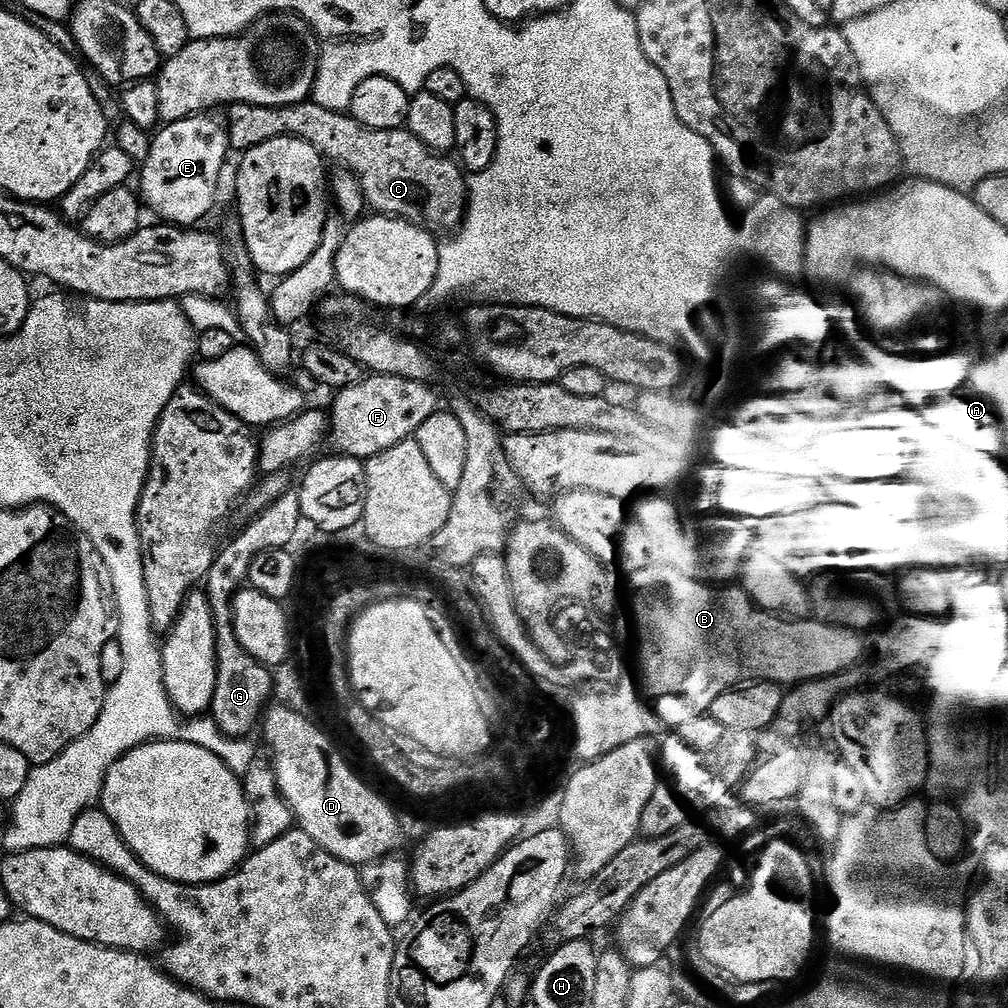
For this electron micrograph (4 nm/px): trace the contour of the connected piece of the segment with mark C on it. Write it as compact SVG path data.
M305 102L302 104L291 104L290 106L250 106L249 104L229 104L227 105L226 112L228 112L228 124L226 120L226 131L228 134L228 143L231 151L236 154L243 154L249 152L254 146L262 146L262 142L266 142L270 138L282 138L283 136L293 136L294 138L302 138L306 142L310 142L310 146L314 146L320 155L324 157L325 161L331 162L332 160L341 169L347 170L352 173L360 182L360 190L364 195L365 205L373 213L382 216L396 216L400 220L408 220L411 224L421 225L429 230L437 230L436 228L452 228L457 227L458 221L461 221L466 211L466 176L462 171L461 165L455 159L449 158L447 155L439 152L431 152L429 148L422 142L418 142L418 138L414 138L414 134L410 134L407 127L395 128L394 130L370 130L366 126L362 126L362 122L358 122L350 114L343 112L335 112L329 108L318 106L314 102Z

